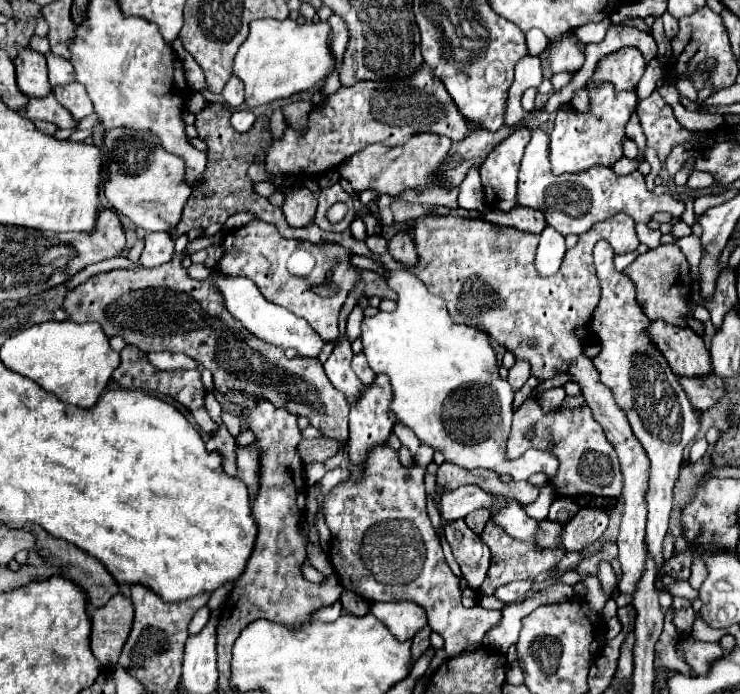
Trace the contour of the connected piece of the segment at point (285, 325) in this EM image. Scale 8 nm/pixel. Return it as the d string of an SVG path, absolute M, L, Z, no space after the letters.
M209 275L209 279L217 287L217 291L223 295L223 303L225 303L227 311L237 321L241 321L243 327L247 331L251 331L255 337L259 337L259 339L275 345L275 347L281 347L281 349L295 349L297 355L303 355L303 357L309 357L309 359L319 357L319 353L323 349L323 339L311 329L311 325L305 319L293 315L291 311L269 303L251 279L247 279L247 277L227 277L227 275Z

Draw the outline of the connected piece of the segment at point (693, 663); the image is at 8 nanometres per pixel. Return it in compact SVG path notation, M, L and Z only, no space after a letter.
M689 637L683 639L683 649L685 649L685 663L691 669L711 669L711 663L719 661L719 657L723 655L723 649L719 647L719 643L701 643L701 641L693 641Z

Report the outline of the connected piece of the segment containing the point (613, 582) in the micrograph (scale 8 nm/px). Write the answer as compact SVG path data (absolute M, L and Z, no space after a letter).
M601 563L599 565L599 581L601 581L601 587L603 587L603 593L607 595L607 597L611 597L611 593L617 589L617 575L615 575L615 571L613 571L613 567L609 565L609 563Z

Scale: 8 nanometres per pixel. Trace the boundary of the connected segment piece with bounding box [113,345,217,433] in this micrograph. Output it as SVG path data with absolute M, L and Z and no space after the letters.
M125 345L125 349L119 355L121 355L121 365L113 373L113 381L119 383L119 387L139 389L139 391L157 391L157 393L169 395L193 413L193 417L201 425L201 429L205 429L207 433L213 433L217 429L217 425L213 423L213 419L205 411L205 387L201 383L201 373L197 369L191 369L191 371L153 371L153 365L149 363L147 353L139 351L137 347L131 347L131 345Z

